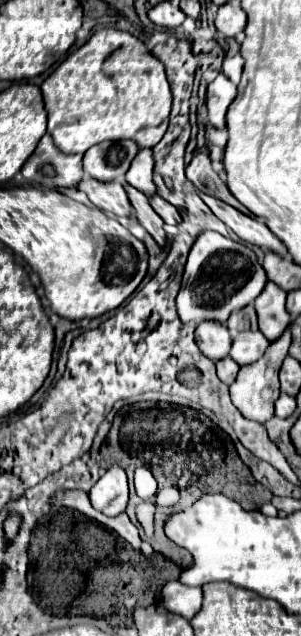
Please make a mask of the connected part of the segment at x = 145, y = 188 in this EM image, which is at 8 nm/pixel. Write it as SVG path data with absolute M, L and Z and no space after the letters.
M140 149L140 155L136 155L136 159L132 161L132 167L126 175L128 185L142 191L146 197L152 197L156 193L156 185L152 181L152 167L154 167L152 151L150 149Z

